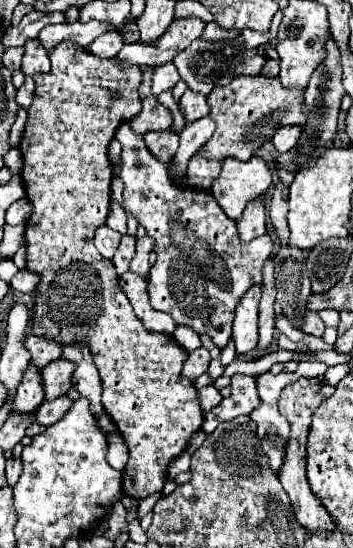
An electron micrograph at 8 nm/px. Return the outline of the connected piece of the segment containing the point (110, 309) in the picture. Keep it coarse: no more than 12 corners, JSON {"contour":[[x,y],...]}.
{"contour":[[73,41],[21,137],[31,333],[87,343],[159,493],[201,429],[187,351],[143,327],[93,245],[139,67]]}

